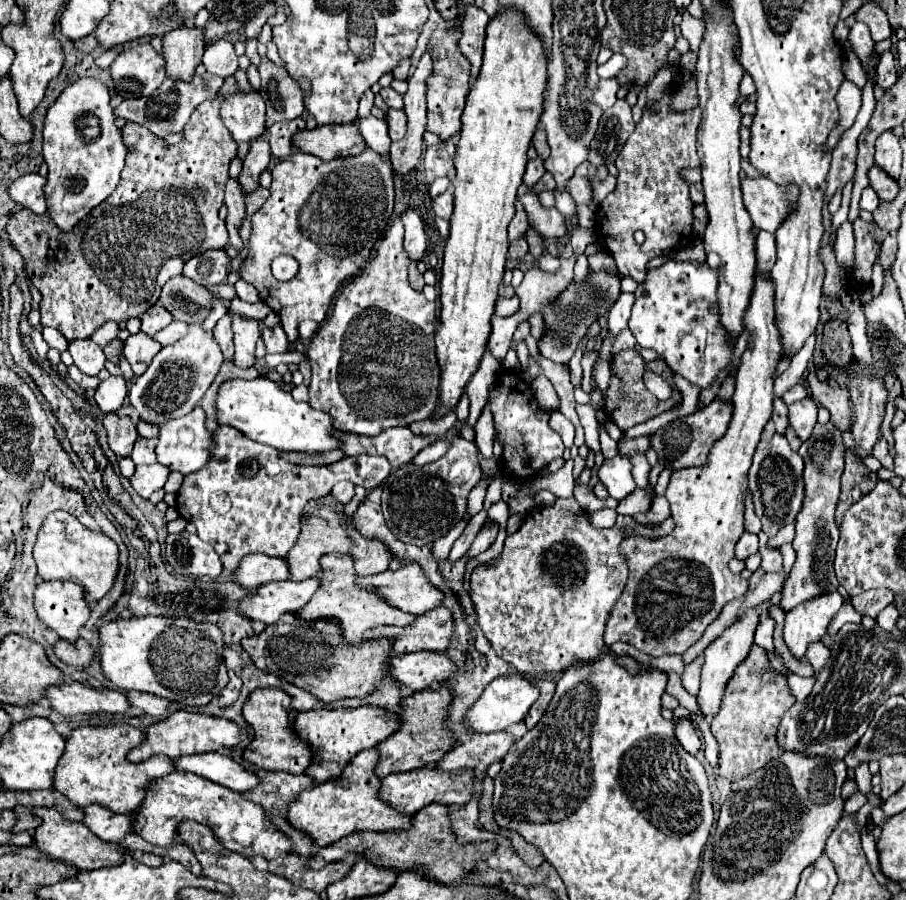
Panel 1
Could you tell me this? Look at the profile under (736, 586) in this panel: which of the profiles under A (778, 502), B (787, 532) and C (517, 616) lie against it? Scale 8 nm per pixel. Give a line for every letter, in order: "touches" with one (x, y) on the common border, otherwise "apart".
A: touches (750, 465)
B: apart
C: touches (621, 591)

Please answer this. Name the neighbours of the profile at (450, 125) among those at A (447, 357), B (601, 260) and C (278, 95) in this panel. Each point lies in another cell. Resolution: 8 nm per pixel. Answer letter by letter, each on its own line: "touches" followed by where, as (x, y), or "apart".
A: touches (464, 106)
B: apart
C: apart

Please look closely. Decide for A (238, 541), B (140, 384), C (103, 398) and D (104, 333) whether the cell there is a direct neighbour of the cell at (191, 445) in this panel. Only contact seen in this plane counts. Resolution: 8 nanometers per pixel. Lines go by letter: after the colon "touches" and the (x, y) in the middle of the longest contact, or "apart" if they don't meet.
A: touches (208, 458)
B: touches (179, 417)
C: apart
D: apart

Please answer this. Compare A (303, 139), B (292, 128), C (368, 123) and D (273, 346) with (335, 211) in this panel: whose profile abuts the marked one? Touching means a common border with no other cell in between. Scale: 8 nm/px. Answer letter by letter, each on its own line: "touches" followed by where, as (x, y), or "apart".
A: touches (329, 159)
B: touches (285, 157)
C: touches (377, 151)
D: touches (286, 336)

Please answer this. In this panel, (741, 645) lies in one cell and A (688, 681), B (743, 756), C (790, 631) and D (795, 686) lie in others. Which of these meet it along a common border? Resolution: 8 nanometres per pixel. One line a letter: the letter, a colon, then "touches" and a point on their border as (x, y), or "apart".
A: touches (699, 675)
B: touches (728, 682)
C: apart
D: apart

